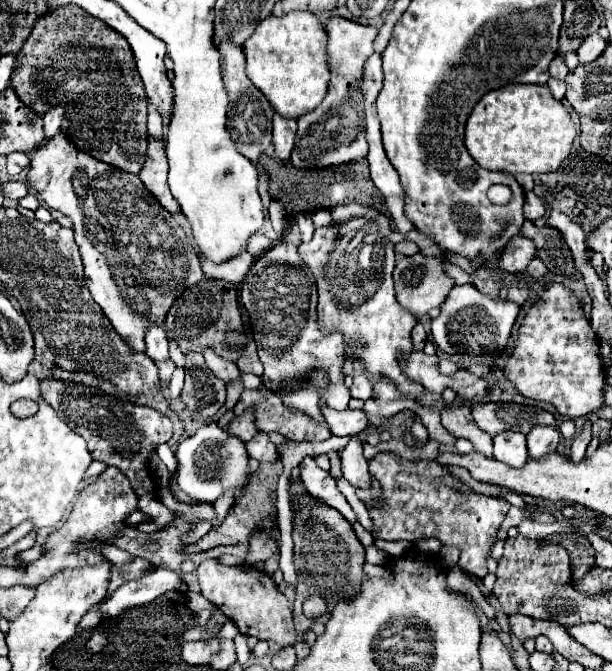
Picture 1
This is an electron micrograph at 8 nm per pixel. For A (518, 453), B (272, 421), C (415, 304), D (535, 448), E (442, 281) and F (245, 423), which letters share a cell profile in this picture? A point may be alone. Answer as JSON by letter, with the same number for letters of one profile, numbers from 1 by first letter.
{"A":1,"B":2,"C":3,"D":4,"E":3,"F":5}

